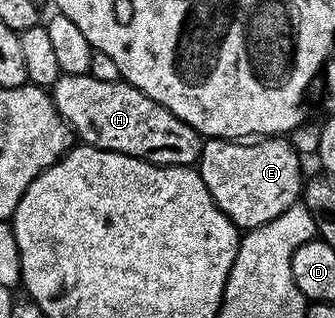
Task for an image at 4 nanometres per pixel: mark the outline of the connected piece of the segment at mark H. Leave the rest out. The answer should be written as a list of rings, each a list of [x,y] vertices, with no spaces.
[[[60,75],[50,89],[50,95],[58,114],[72,127],[73,133],[83,143],[91,144],[93,148],[105,148],[118,154],[136,156],[140,160],[149,160],[151,164],[166,164],[169,166],[192,166],[199,161],[202,137],[194,130],[194,126],[186,126],[182,118],[170,114],[166,106],[154,102],[142,90],[138,90],[123,79],[114,82],[102,82],[102,78],[86,76]]]

